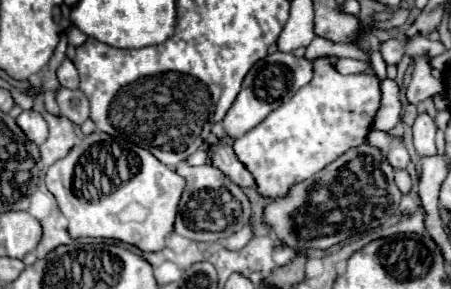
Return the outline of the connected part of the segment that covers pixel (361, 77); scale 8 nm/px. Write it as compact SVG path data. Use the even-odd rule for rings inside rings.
M336 57L312 61L312 81L306 83L290 101L274 109L260 125L234 141L236 157L254 175L264 197L282 197L300 181L336 161L344 151L366 141L374 115L380 107L380 81L372 73L340 75L334 67Z

